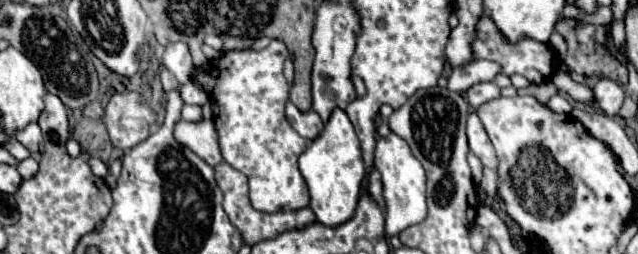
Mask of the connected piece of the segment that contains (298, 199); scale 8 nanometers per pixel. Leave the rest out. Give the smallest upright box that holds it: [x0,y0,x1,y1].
[194,41,310,213]

